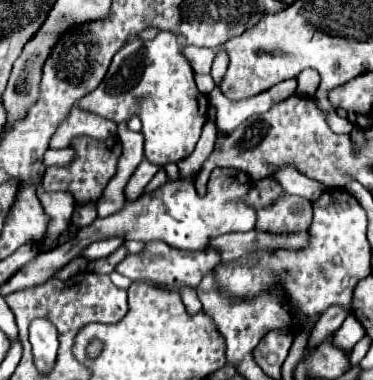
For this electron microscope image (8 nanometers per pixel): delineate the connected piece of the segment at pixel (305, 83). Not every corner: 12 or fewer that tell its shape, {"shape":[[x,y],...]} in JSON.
{"shape":[[315,69],[299,73],[297,93],[313,97],[321,77]]}

